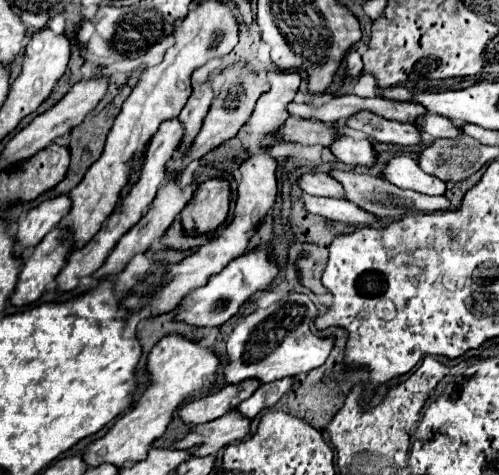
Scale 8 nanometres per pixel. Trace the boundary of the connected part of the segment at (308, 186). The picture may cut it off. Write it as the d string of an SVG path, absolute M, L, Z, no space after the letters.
M322 172L302 174L302 176L298 178L298 186L300 186L300 190L304 190L306 194L342 198L342 186L336 184L334 178L330 178L328 174L322 174Z

